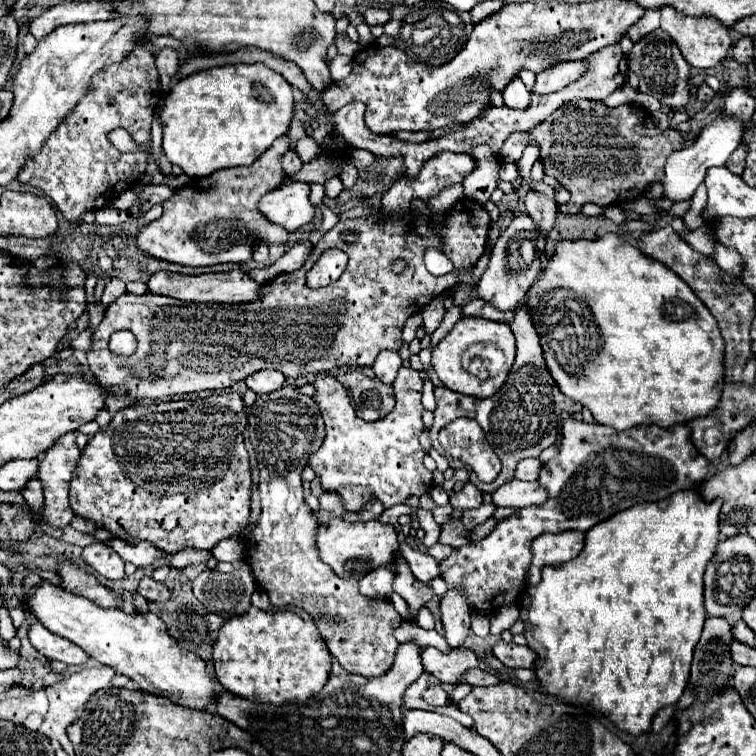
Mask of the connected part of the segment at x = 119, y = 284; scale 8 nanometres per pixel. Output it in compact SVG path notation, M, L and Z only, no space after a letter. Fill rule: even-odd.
M108 279L106 287L104 287L104 295L102 295L102 305L108 307L110 303L114 303L114 299L118 299L122 293L126 293L124 282L119 279Z

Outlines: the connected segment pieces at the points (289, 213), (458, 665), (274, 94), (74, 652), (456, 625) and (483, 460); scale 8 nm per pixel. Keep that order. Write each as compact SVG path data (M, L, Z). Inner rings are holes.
M286 183L260 201L260 211L274 223L296 231L300 225L314 217L314 205L310 203L310 183Z
M436 647L422 649L424 671L432 673L436 679L440 679L442 683L450 683L450 685L460 681L468 669L478 667L480 661L482 659L470 649L458 649L450 653L442 653Z
M262 63L212 67L184 77L170 89L164 107L160 111L162 131L164 131L162 147L168 161L180 165L188 177L210 175L218 169L228 169L236 165L252 165L258 159L258 155L262 155L274 143L276 137L286 135L288 125L292 121L292 113L294 113L292 85L288 85L288 81L270 67ZM254 83L260 83L268 91L270 95L268 101L256 97Z
M42 623L30 625L28 637L30 637L30 643L48 659L64 661L66 665L80 665L88 661L88 653L84 649L80 649L78 645L74 645L64 637L50 633L48 629L44 629Z
M452 587L440 601L440 615L444 625L444 637L452 649L460 647L470 633L472 605L462 587Z
M454 419L454 423L442 427L440 445L448 455L468 465L484 483L490 483L500 473L500 459L488 447L476 419Z

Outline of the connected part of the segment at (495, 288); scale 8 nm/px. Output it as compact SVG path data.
M518 215L512 219L512 223L500 233L492 253L490 263L486 271L482 273L476 293L486 303L492 303L498 311L514 311L524 303L524 297L536 277L542 271L542 251L546 247L544 237L538 233L538 227L528 215Z

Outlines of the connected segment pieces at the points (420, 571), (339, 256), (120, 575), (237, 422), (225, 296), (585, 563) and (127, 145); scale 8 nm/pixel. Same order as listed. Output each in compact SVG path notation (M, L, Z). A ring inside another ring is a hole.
M400 543L400 555L406 559L406 563L410 565L414 577L420 583L430 583L434 577L438 577L440 567L430 555L424 555L424 553L412 549L408 543Z
M328 249L312 267L312 287L322 287L336 281L348 263L348 255L338 249Z
M94 539L90 545L84 547L84 553L82 553L84 561L88 565L92 565L96 569L98 575L106 577L106 579L124 579L126 573L124 573L124 561L122 557L112 549L108 547L106 543Z
M234 391L202 399L128 405L104 429L90 437L70 485L70 505L76 515L96 521L98 527L108 529L126 543L148 539L166 553L184 549L210 551L222 539L240 535L250 519L252 469L244 447L246 427L246 407L242 395ZM170 513L178 515L178 525L166 531L162 529L162 519ZM132 529L136 531L134 537L130 535Z
M156 271L146 285L150 293L168 295L180 301L194 301L194 303L244 303L244 301L256 299L256 295L260 293L260 285L252 281L244 271L202 273L202 275L180 275L170 271Z
M678 491L676 495L670 495L668 499L662 499L660 503L640 503L636 507L630 507L628 511L620 511L606 519L604 523L598 523L592 527L592 531L586 533L584 549L580 555L568 563L556 565L556 567L544 567L542 569L542 581L534 587L528 587L526 591L526 605L520 609L520 619L524 621L524 637L528 641L528 647L540 657L536 661L536 675L540 679L540 685L544 691L558 695L560 699L568 703L590 703L596 711L604 713L610 721L614 721L620 729L640 735L650 729L652 717L658 709L666 705L674 705L688 681L690 663L692 663L692 651L700 639L702 625L706 619L704 611L704 571L712 555L716 553L716 545L720 543L720 507L722 499L714 499L706 503L698 491Z
M114 129L110 133L110 139L118 151L138 151L138 147L140 147L138 143L134 143L132 135L128 135L128 131L124 131L124 129Z

